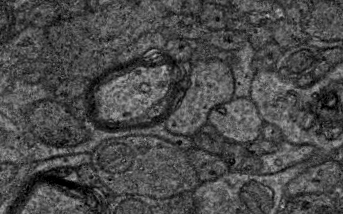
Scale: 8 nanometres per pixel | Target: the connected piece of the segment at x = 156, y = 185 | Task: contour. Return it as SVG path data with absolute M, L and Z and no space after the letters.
M131 135L103 141L92 153L91 164L98 180L113 194L140 194L154 198L169 198L186 191L194 191L200 184L189 161L188 151L151 135Z

